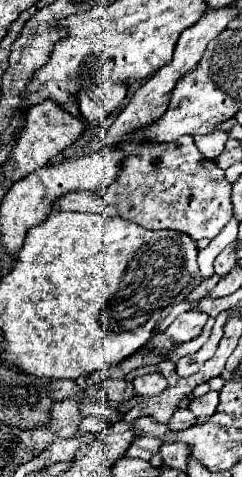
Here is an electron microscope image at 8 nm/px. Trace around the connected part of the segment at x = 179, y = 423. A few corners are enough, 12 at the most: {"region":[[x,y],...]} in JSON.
{"region":[[177,410],[169,420],[173,432],[195,426],[197,416]]}

